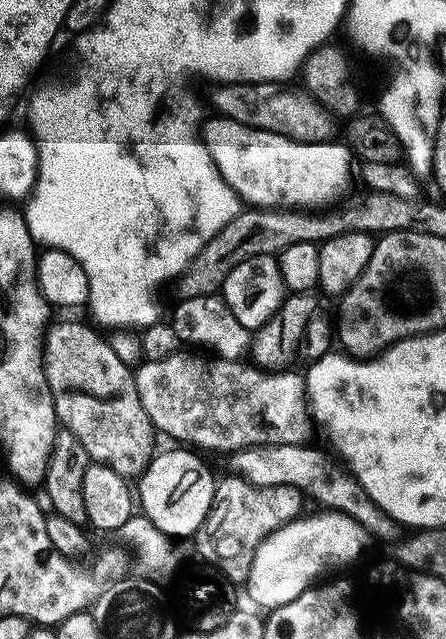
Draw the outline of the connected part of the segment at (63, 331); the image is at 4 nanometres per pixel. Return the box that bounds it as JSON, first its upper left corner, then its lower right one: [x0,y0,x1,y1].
[42,320,157,478]

